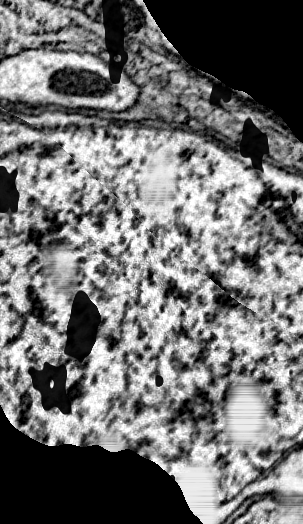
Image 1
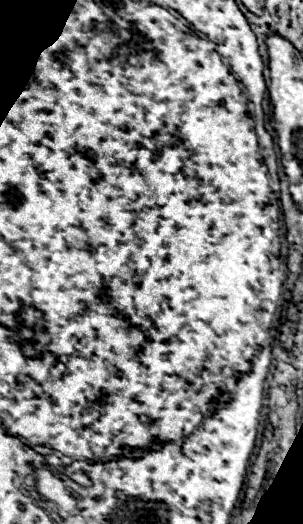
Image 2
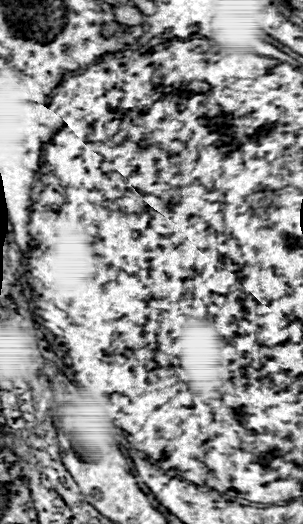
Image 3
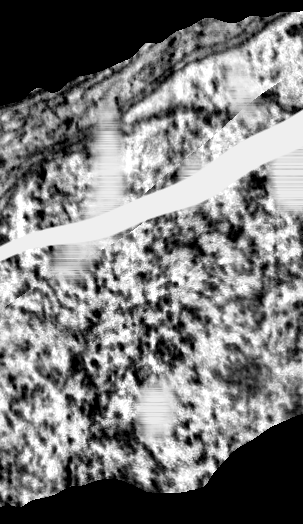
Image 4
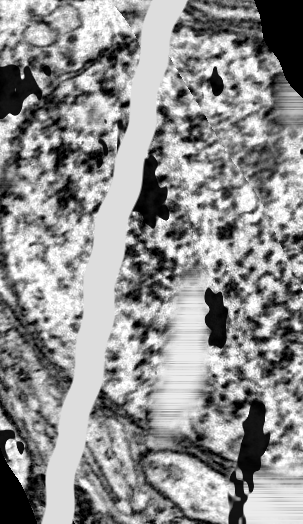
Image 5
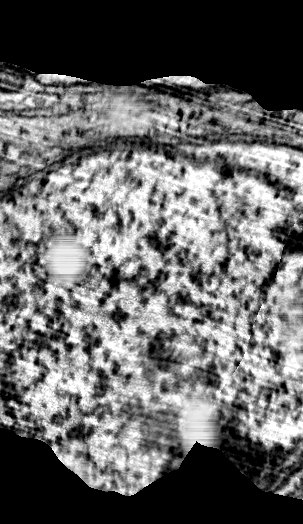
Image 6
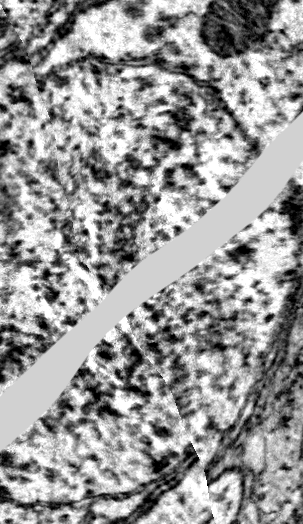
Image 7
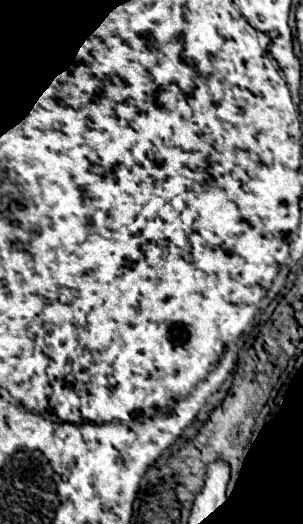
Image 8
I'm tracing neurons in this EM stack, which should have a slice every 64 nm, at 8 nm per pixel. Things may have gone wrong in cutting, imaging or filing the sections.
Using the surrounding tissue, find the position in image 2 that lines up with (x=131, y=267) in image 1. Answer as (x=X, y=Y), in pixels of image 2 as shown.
(x=148, y=223)

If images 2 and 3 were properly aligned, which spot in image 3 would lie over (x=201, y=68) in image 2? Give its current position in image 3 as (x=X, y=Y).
(x=203, y=461)

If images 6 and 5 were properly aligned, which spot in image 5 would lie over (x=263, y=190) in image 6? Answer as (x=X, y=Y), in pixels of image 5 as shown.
(x=10, y=221)

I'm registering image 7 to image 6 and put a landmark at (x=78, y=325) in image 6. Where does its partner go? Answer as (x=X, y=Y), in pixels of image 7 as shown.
(x=76, y=294)

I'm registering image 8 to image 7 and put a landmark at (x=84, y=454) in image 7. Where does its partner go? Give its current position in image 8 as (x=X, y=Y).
(x=232, y=75)

